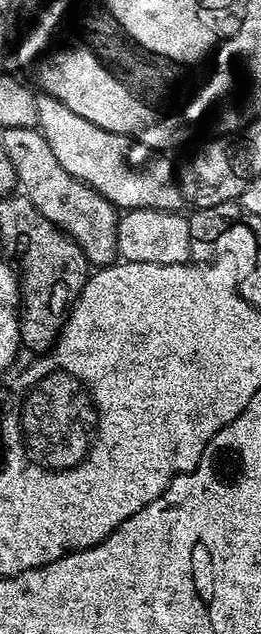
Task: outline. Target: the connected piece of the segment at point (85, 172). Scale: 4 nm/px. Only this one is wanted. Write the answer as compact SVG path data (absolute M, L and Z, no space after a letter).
M45 95L38 97L38 124L39 133L48 139L48 147L52 147L52 155L56 155L56 163L68 171L76 179L83 181L90 189L95 189L101 197L108 199L119 210L128 209L168 209L171 211L181 210L184 205L182 187L178 184L178 174L175 166L170 166L165 152L150 149L144 143L134 141L112 131L104 131L104 127L96 127L96 123L88 123L76 111L69 110L55 97Z

